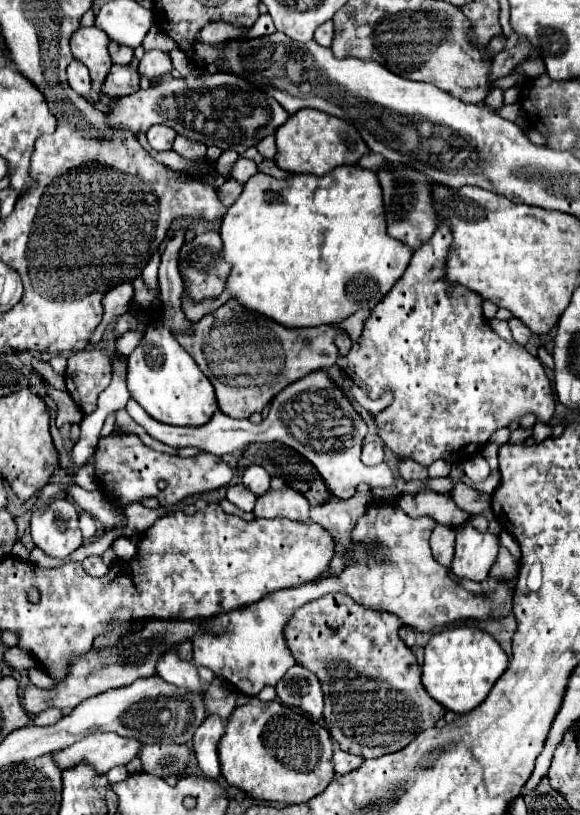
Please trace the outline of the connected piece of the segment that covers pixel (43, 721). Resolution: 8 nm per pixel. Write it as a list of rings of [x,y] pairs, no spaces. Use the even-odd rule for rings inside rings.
[[[50,707],[50,709],[42,711],[42,713],[38,713],[38,715],[32,719],[32,723],[34,723],[34,725],[54,725],[60,717],[62,717],[62,713],[60,713],[58,709]]]

